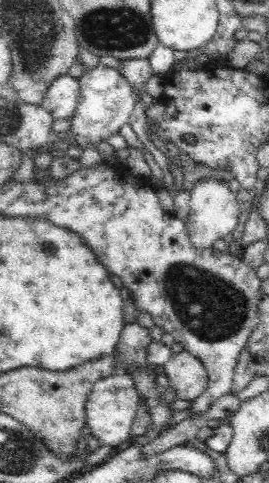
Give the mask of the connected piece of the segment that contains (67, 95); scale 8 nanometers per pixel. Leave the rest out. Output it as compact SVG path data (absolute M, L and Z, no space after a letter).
M68 73L55 77L42 99L42 106L57 119L70 119L79 101L80 85L78 78Z

